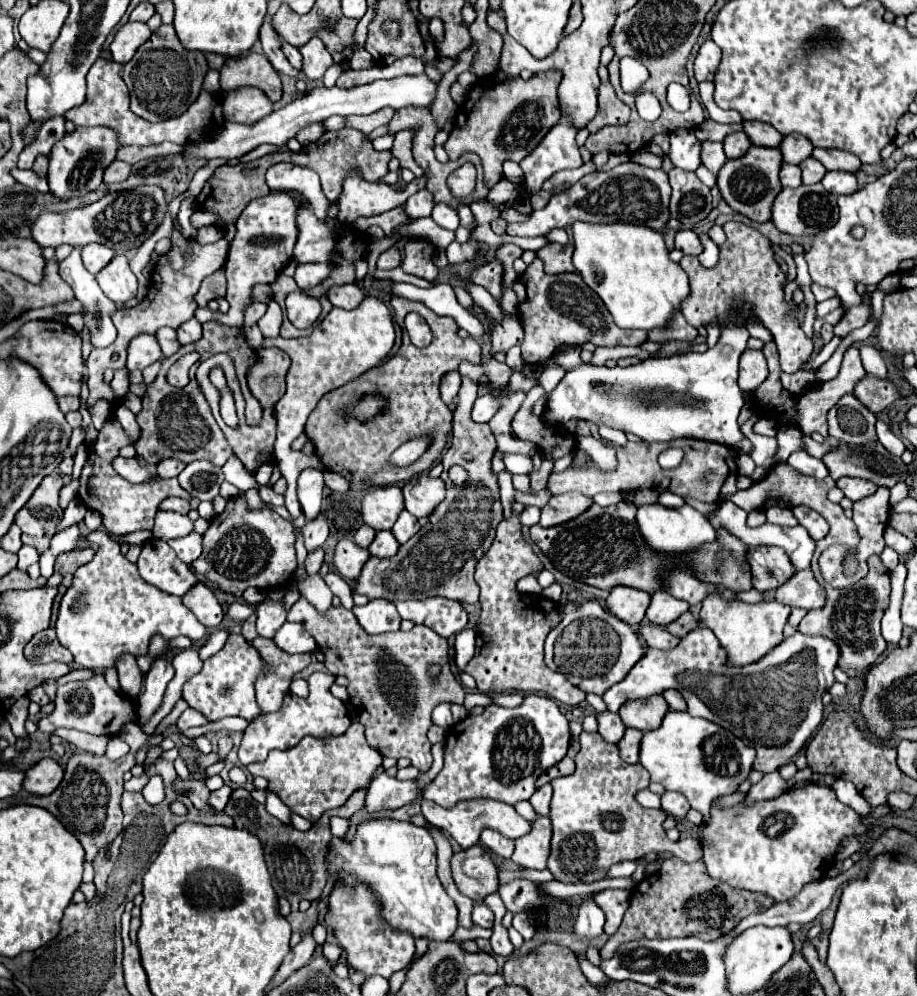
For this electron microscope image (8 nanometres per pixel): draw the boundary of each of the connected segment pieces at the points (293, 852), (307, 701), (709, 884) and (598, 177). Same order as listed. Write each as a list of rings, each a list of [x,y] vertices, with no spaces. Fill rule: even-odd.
[[[367,786],[359,788],[341,808],[335,808],[335,810],[321,814],[321,818],[315,820],[315,824],[307,832],[299,832],[293,826],[283,826],[283,822],[279,822],[275,816],[267,814],[265,804],[255,802],[245,788],[233,790],[223,812],[235,820],[235,828],[249,830],[251,834],[255,834],[261,840],[263,850],[265,850],[265,862],[267,862],[267,868],[269,868],[269,874],[273,880],[273,890],[279,898],[289,900],[291,912],[297,912],[301,900],[315,902],[321,898],[321,892],[325,888],[327,866],[323,862],[323,856],[325,856],[327,844],[331,840],[329,818],[331,816],[349,818],[353,812],[357,812],[365,804],[365,796],[367,796]]]
[[[311,674],[309,676],[309,696],[297,698],[295,694],[287,694],[283,700],[283,706],[277,712],[263,714],[259,718],[253,718],[243,732],[243,740],[239,746],[239,760],[243,766],[249,766],[253,762],[263,762],[271,750],[287,750],[297,746],[305,736],[313,738],[329,738],[343,734],[349,724],[349,712],[345,702],[335,698],[329,688],[335,682],[333,674]]]
[[[671,856],[663,862],[661,870],[657,874],[647,876],[633,888],[625,918],[623,918],[617,934],[609,936],[607,944],[601,948],[601,958],[605,958],[605,960],[611,958],[623,942],[639,940],[641,936],[647,936],[647,938],[695,936],[695,938],[709,942],[709,940],[715,940],[727,932],[731,932],[737,926],[737,922],[741,922],[745,916],[765,912],[771,906],[773,906],[773,900],[765,894],[735,890],[735,888],[727,886],[725,882],[711,878],[701,860],[687,864],[687,862]]]
[[[623,162],[607,172],[593,172],[583,176],[569,190],[563,190],[547,202],[543,210],[535,210],[531,218],[523,224],[509,224],[507,234],[511,236],[547,236],[553,228],[571,226],[575,220],[593,224],[613,224],[627,222],[647,226],[651,230],[663,232],[669,222],[669,198],[671,186],[663,170],[653,170],[639,166],[635,162]]]

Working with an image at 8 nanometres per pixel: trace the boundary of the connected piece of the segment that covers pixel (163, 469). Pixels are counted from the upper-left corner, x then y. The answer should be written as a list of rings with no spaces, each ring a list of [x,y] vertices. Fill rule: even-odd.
[[[163,460],[157,464],[157,476],[159,478],[175,478],[185,468],[185,462],[181,460]]]

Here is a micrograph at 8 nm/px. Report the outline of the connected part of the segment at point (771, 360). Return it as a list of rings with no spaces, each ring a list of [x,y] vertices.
[[[765,342],[763,346],[763,354],[767,358],[767,364],[769,364],[769,376],[767,380],[755,390],[755,406],[757,406],[757,414],[759,416],[765,416],[765,418],[773,418],[775,422],[781,424],[795,424],[797,428],[803,430],[805,436],[811,436],[813,432],[819,432],[823,436],[827,436],[827,410],[831,406],[837,404],[837,400],[847,394],[847,392],[853,392],[855,384],[859,382],[859,378],[863,378],[865,374],[865,368],[861,364],[861,356],[859,356],[859,350],[855,346],[847,348],[845,356],[843,356],[843,362],[841,362],[841,370],[837,374],[837,378],[833,380],[827,380],[827,382],[819,382],[815,384],[813,388],[809,388],[807,392],[795,396],[791,394],[789,390],[785,390],[781,386],[781,366],[779,366],[779,352],[777,352],[777,346],[773,342]]]

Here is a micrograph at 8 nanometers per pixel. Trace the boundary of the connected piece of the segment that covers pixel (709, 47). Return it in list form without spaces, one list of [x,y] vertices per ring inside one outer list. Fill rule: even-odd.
[[[707,40],[699,48],[699,54],[695,58],[695,78],[697,78],[697,82],[715,80],[719,62],[721,62],[721,50],[719,50],[719,46],[713,40]]]

